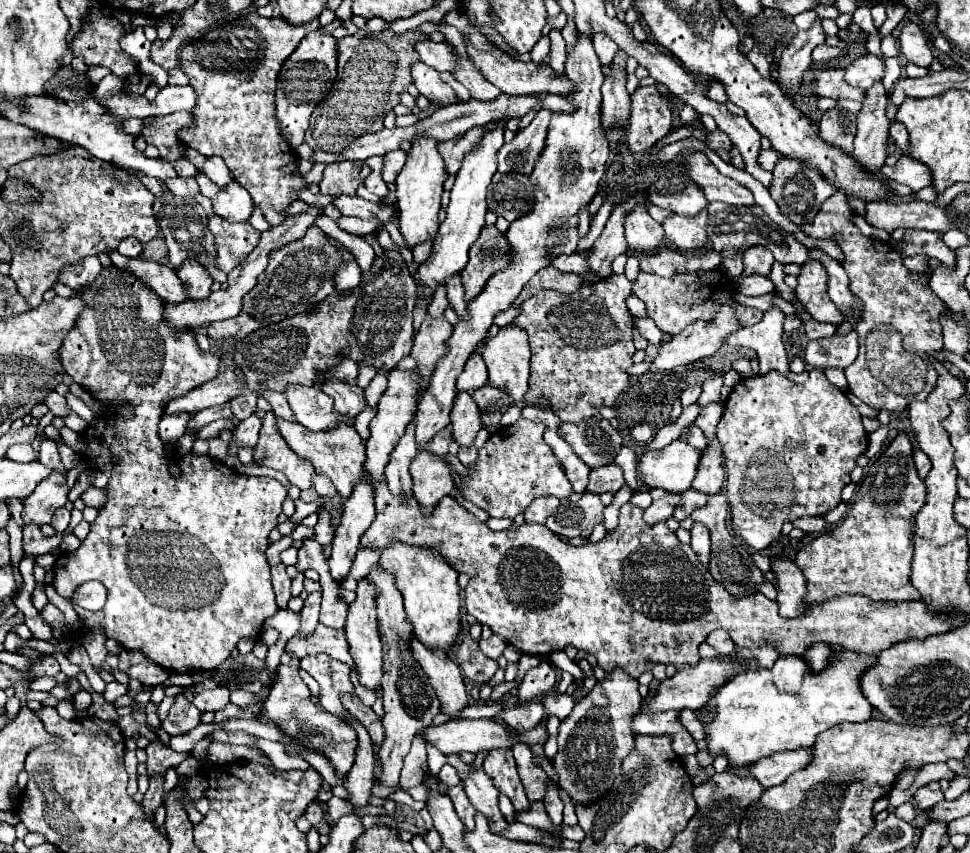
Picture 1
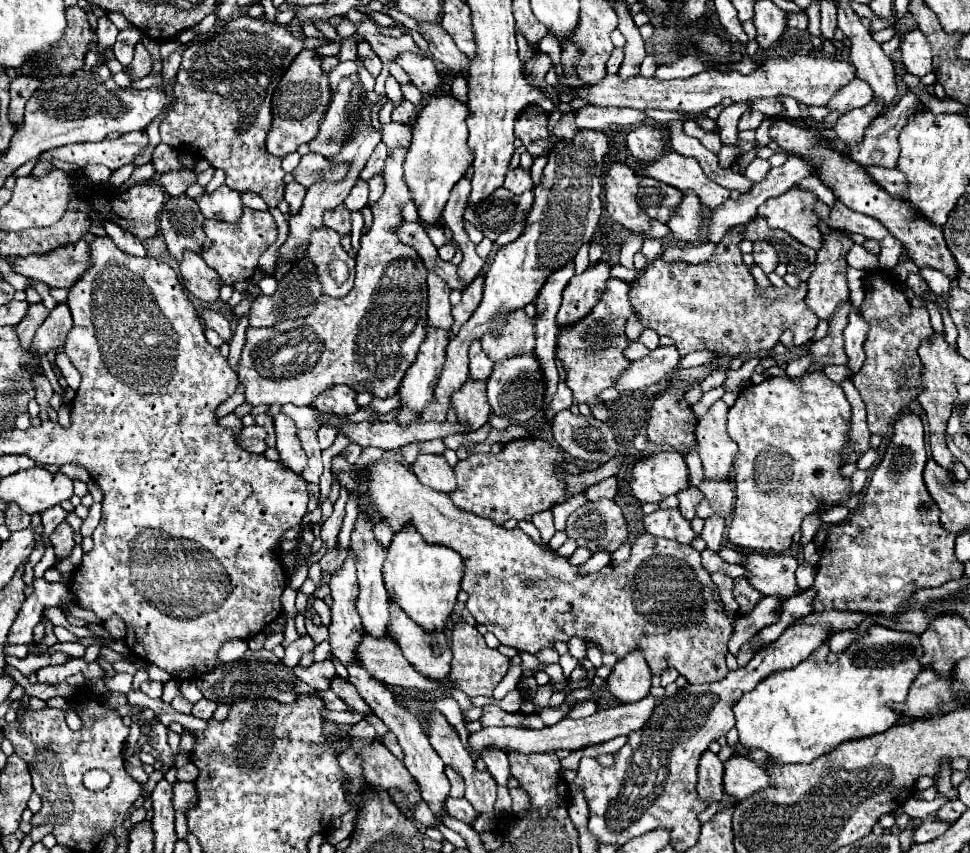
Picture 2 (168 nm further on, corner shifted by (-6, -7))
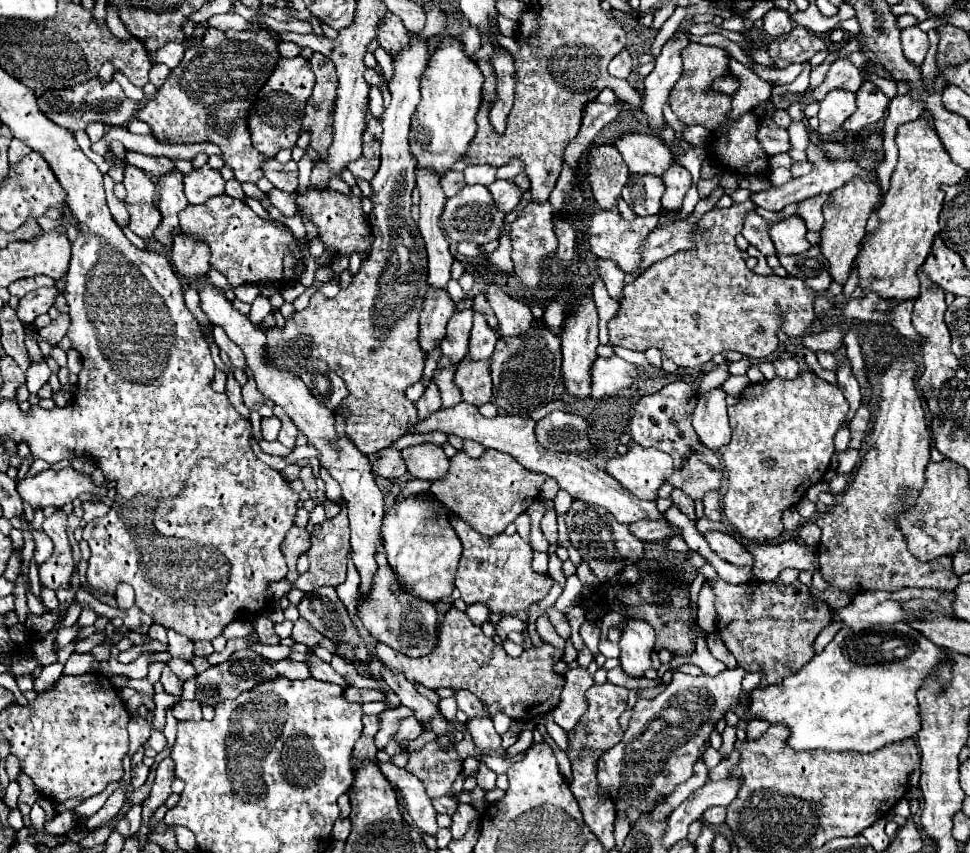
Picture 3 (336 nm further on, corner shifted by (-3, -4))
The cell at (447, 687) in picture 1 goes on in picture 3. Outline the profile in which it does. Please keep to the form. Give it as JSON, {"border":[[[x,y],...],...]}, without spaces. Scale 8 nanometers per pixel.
{"border":[[[379,545],[377,549],[377,573],[373,577],[373,591],[367,597],[361,597],[359,603],[359,617],[363,621],[363,625],[369,629],[369,633],[393,647],[399,653],[405,653],[409,657],[421,657],[421,655],[429,655],[433,651],[433,647],[437,647],[437,613],[435,607],[427,601],[415,599],[407,593],[403,593],[401,585],[397,585],[397,577],[391,571],[383,545]]]}

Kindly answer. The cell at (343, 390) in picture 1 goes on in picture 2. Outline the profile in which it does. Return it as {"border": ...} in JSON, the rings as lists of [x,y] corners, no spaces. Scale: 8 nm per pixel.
{"border":[[[330,386],[312,402],[320,412],[336,412],[336,414],[354,414],[358,412],[358,404],[354,402],[356,392],[348,386]]]}

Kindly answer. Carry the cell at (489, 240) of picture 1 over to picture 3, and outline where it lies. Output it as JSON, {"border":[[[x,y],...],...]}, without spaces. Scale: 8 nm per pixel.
{"border":[[[463,309],[459,313],[453,313],[447,323],[447,335],[441,341],[441,353],[447,355],[453,363],[459,363],[467,355],[471,317],[473,309]]]}

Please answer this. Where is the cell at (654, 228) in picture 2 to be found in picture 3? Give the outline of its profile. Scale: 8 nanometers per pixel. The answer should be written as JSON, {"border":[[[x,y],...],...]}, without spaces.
{"border":[[[597,207],[593,217],[591,217],[591,225],[589,225],[591,251],[601,259],[613,261],[625,273],[633,273],[637,269],[637,265],[641,265],[641,245],[643,245],[645,237],[649,237],[649,233],[655,227],[657,227],[657,215],[653,215],[653,217],[637,217],[633,223],[629,223],[629,221],[623,221],[617,207],[613,207],[613,209]]]}

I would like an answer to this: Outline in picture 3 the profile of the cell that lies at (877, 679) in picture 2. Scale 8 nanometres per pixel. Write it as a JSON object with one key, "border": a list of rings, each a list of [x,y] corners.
{"border":[[[897,623],[891,627],[871,627],[853,633],[851,629],[841,629],[833,641],[815,655],[805,667],[791,673],[777,685],[755,687],[749,693],[747,713],[769,725],[785,725],[791,735],[787,745],[795,751],[857,751],[871,753],[887,743],[913,737],[919,731],[921,719],[917,713],[915,693],[927,675],[937,673],[941,683],[949,683],[951,671],[945,653],[931,643],[925,635],[911,629],[907,623]]]}

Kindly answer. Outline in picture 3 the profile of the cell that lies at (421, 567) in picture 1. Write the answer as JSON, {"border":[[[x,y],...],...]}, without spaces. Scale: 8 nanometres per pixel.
{"border":[[[421,493],[397,503],[395,509],[389,509],[381,527],[385,553],[401,587],[413,597],[431,601],[431,605],[445,595],[451,595],[461,559],[461,541],[445,515],[447,513],[443,513],[443,509],[429,495]]]}

